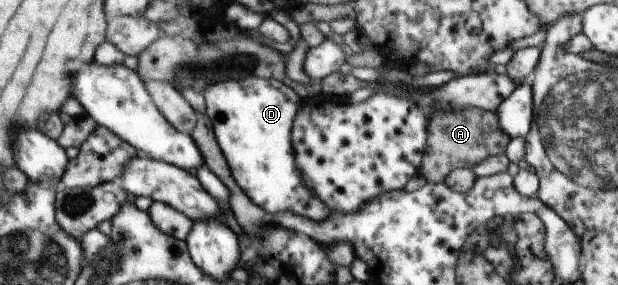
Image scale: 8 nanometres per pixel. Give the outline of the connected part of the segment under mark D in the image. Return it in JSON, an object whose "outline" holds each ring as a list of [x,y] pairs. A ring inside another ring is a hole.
{"outline":[[[247,76],[240,80],[224,79],[207,84],[201,92],[205,100],[205,115],[213,124],[213,133],[228,165],[234,182],[240,190],[256,205],[262,208],[266,215],[278,211],[290,211],[295,215],[322,222],[329,217],[330,212],[324,203],[321,203],[303,185],[295,162],[290,144],[291,126],[297,116],[303,96],[299,95],[297,88],[274,79],[265,79],[257,76]]]}

